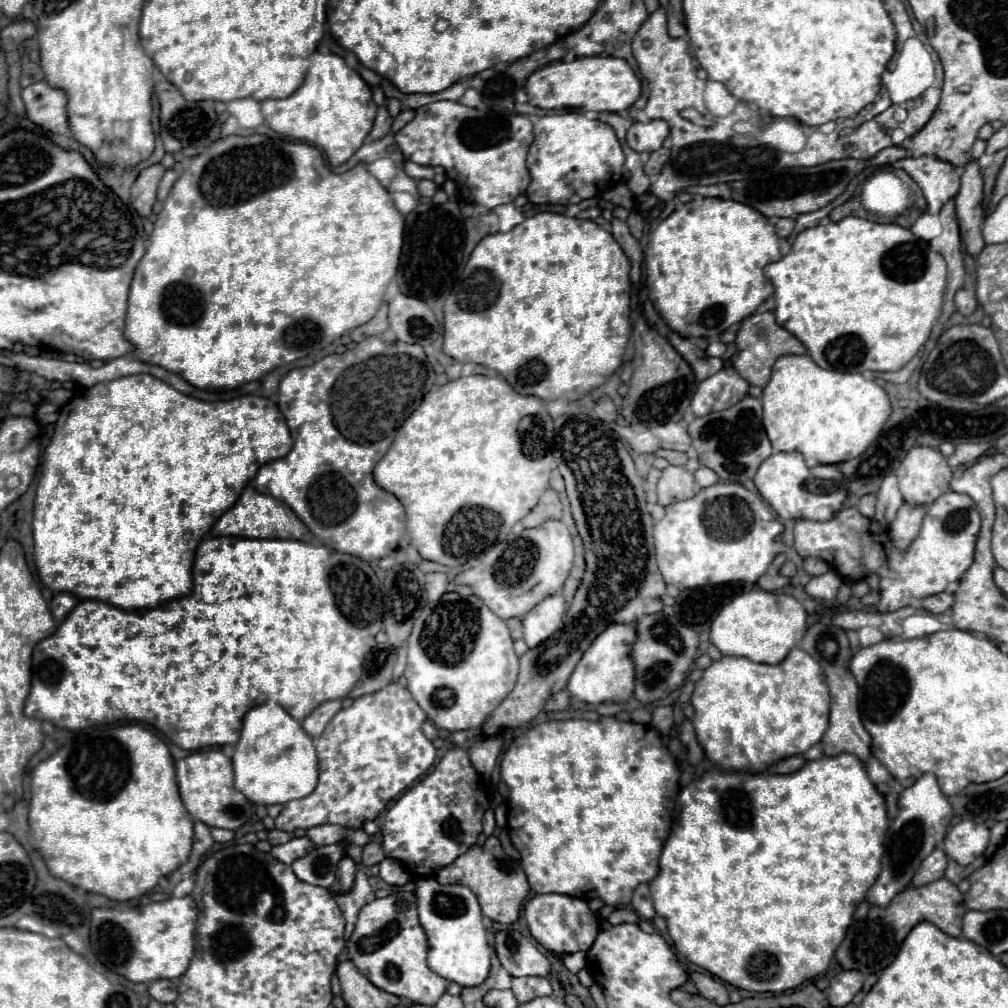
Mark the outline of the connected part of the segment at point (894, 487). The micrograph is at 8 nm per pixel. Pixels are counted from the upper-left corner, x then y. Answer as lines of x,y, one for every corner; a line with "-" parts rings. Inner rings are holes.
889,475
889,477
885,477
885,481
883,481
883,485
877,493
875,519
883,527
889,527
901,505
903,505
903,497
901,497
901,491
899,491
899,485
897,485
897,477

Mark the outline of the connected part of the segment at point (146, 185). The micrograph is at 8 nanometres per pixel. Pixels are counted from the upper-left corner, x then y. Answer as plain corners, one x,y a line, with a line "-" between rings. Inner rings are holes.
151,165
149,169
141,171
137,181
131,187
131,203
139,217
147,219
153,213
153,205
157,201
157,185
163,177
163,165

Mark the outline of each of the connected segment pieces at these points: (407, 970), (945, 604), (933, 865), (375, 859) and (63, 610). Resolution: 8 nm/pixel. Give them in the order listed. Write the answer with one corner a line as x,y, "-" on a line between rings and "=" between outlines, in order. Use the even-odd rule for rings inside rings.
401,891
375,899
359,911
355,931
347,941
351,961
379,989
405,997
413,1003
435,1005
447,991
447,981
433,973
427,963
427,937
417,919
415,893
=
947,591
945,593
937,593
937,595
931,595
931,597
925,597
921,601
921,605
929,613
945,613
953,605
953,595
947,593
=
935,849
921,863
921,867
917,869
917,873
913,875
913,887
923,887
927,883
933,883
933,881
941,879
945,867
947,867
947,855
941,849
=
373,835
373,841
369,845
363,847
363,861
361,865
365,867
371,867
371,865
377,865
383,861
383,849
381,849
381,837
379,835
=
59,593
59,595
55,595
55,597
51,599
51,603
49,603
51,613
53,613
53,617
55,617
57,621
63,621
63,619
73,611
75,605
77,605
77,597
71,595
71,593

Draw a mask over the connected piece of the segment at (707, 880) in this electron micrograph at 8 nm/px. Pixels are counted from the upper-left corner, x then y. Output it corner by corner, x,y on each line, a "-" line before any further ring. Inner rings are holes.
851,753
807,761
803,769
791,775
775,775
775,773
749,775
749,773
709,771
701,779
687,785
675,801
675,821
671,825
671,833
659,857
659,873
655,875
653,881
649,881
653,905
657,915
667,919
667,931
669,937
673,939
675,949
697,967
709,971
711,975
719,977
725,983
731,983
733,987
747,991
781,993
787,989
795,989
805,981
827,971
835,955
835,949
845,939
847,927
853,919
857,905
865,899
869,887
875,883
881,871
885,833
887,833
885,799
869,781
863,763

